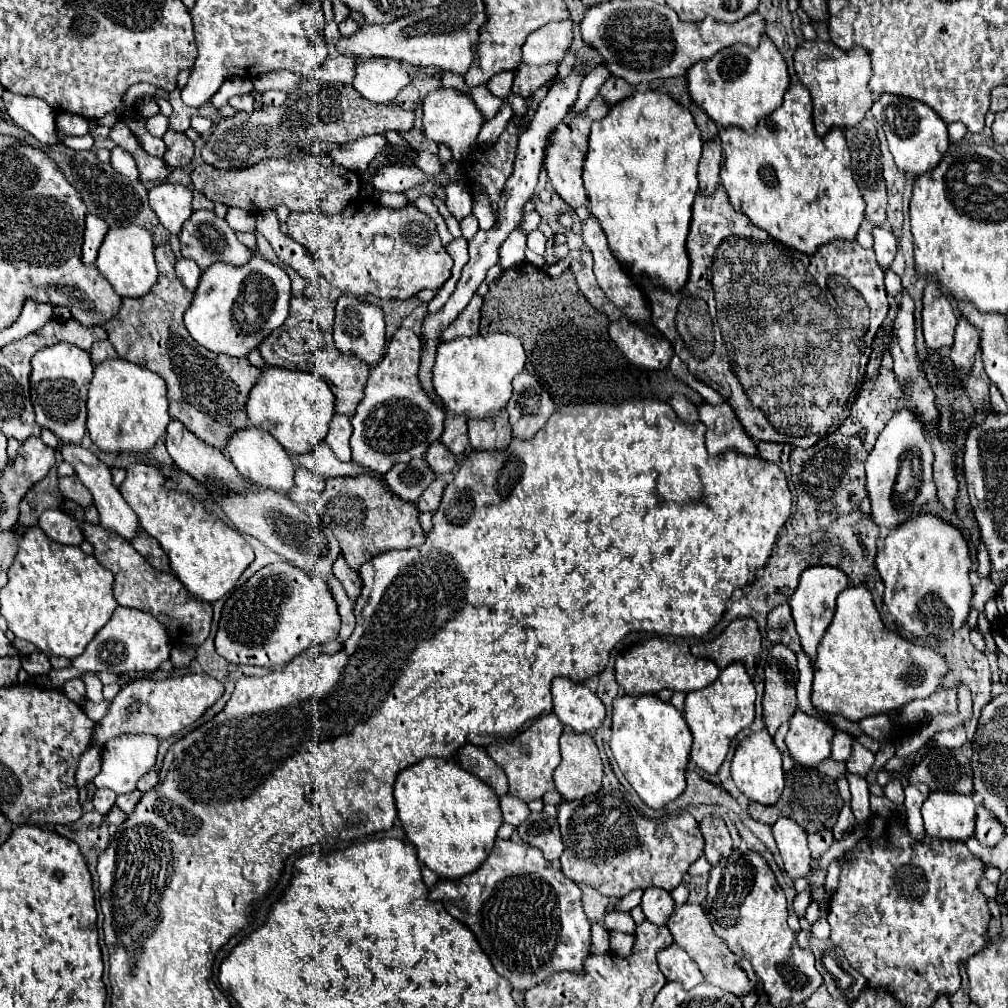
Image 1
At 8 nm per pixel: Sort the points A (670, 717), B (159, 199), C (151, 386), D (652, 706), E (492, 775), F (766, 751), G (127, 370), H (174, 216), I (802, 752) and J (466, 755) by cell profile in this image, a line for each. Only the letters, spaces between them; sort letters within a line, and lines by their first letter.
A D
B H
C G
E J
F
I

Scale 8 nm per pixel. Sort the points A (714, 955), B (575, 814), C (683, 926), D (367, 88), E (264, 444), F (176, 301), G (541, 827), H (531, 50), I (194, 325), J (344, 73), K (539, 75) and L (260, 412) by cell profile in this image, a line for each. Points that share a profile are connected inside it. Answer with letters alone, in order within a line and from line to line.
A C
B
D
E
F
G
H
I
J
K
L

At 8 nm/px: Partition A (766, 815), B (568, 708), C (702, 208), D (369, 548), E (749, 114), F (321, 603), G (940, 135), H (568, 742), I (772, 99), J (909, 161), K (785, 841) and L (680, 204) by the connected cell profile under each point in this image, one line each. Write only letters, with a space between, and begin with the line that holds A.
A
B
C
D
E I
F
G J
H
K
L

